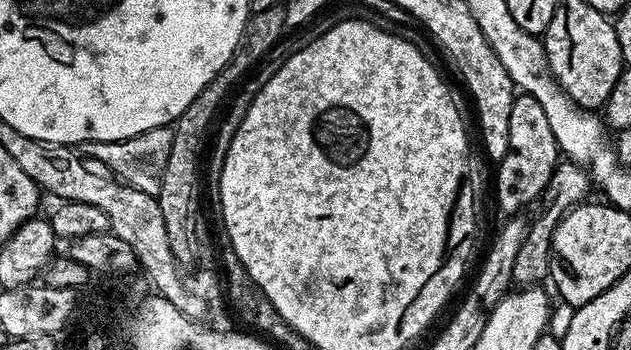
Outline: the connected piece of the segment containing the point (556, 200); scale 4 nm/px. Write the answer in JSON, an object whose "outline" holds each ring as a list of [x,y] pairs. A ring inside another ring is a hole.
{"outline":[[[561,161],[557,163],[554,173],[548,182],[548,188],[544,190],[543,198],[548,199],[544,212],[535,220],[529,222],[526,241],[522,241],[522,249],[518,249],[518,257],[514,257],[514,273],[512,274],[513,284],[521,288],[540,285],[549,278],[548,266],[552,260],[552,238],[554,229],[559,225],[560,220],[574,207],[589,198],[588,187],[590,188],[590,176],[587,166],[573,161]]]}

